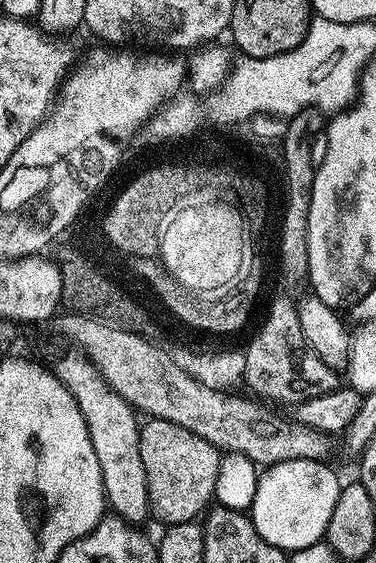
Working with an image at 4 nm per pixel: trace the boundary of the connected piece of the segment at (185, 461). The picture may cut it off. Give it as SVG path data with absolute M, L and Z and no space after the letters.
M149 417L140 427L140 451L153 519L173 526L199 519L209 509L220 475L222 454L219 449L178 424Z

